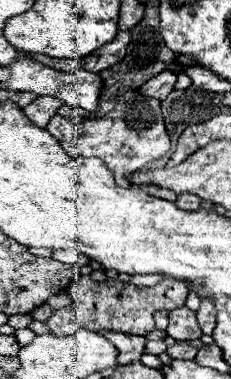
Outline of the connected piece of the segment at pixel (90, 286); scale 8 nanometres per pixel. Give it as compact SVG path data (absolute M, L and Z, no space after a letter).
M76 276L70 294L74 302L66 308L54 310L52 316L48 318L46 326L54 336L68 336L74 334L80 328L92 330L92 332L124 332L124 334L138 334L146 336L148 332L154 330L154 312L156 310L174 310L176 306L184 306L188 288L184 282L164 278L158 286L152 288L136 288L128 282L122 280L104 280L104 282L94 282L90 276Z

